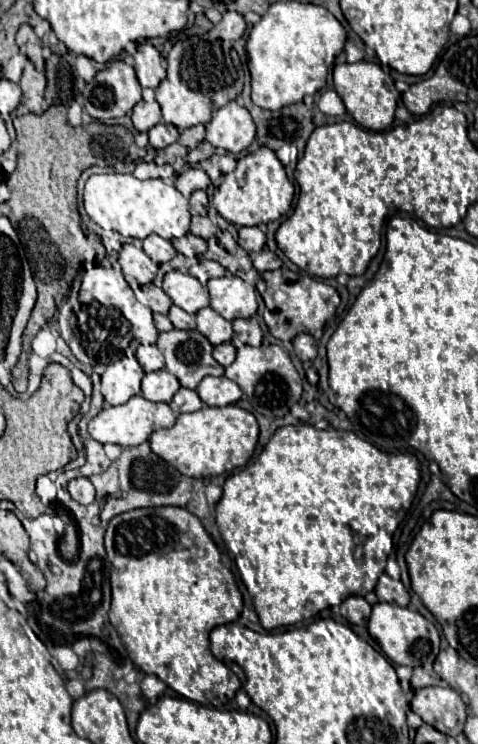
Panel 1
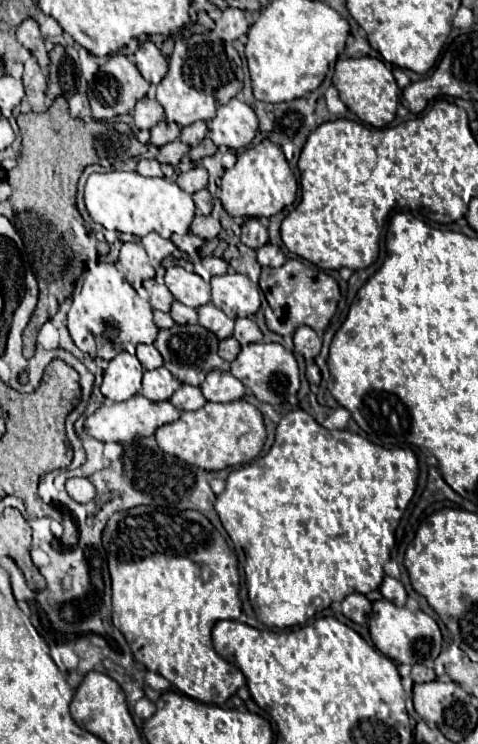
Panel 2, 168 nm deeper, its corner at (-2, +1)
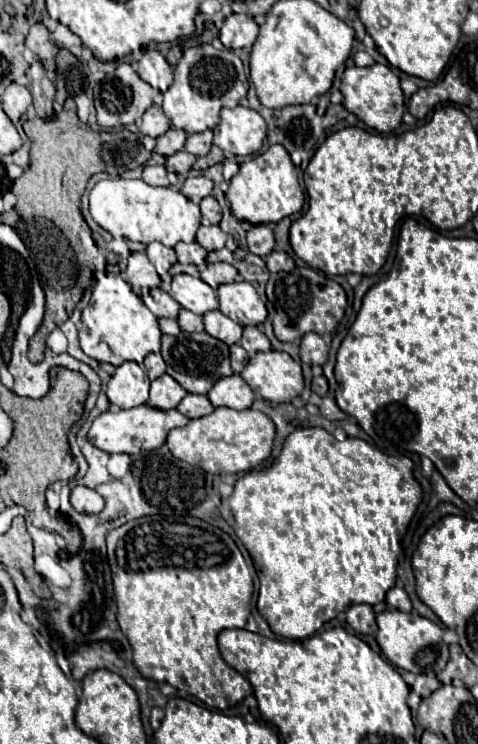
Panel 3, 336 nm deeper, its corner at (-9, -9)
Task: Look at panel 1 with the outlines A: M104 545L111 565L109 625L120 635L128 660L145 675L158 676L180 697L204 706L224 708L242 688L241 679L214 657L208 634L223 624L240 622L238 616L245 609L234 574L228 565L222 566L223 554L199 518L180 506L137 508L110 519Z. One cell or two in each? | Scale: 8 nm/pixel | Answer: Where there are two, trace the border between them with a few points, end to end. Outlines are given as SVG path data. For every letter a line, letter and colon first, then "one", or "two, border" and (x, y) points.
A: one

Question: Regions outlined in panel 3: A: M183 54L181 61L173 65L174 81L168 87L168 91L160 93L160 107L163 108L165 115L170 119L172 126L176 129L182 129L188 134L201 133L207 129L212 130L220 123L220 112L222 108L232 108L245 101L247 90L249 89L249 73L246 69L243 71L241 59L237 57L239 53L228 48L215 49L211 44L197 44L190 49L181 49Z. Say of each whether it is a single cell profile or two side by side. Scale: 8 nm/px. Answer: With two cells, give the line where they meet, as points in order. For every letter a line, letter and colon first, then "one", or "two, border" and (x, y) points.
A: one

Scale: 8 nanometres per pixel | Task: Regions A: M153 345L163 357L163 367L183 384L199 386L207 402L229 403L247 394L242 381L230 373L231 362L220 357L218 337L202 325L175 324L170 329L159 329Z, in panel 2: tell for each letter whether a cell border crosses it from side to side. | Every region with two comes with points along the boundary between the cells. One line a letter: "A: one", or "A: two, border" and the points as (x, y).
A: two, border (228, 371), (214, 369), (199, 385)

